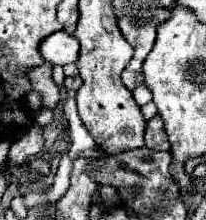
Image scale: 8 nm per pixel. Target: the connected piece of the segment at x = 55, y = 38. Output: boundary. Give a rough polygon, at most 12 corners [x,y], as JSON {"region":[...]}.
{"region":[[65,31],[41,41],[39,51],[51,65],[79,57],[79,41]]}

